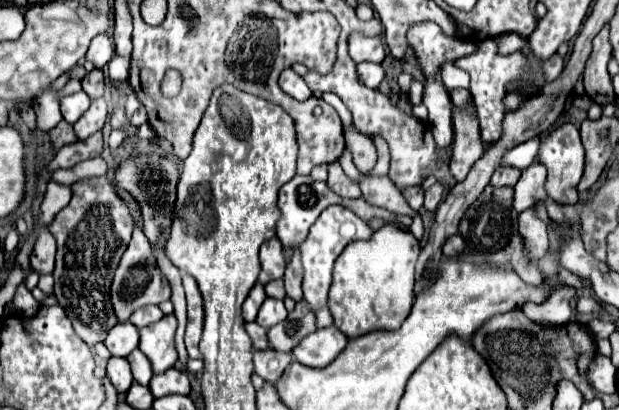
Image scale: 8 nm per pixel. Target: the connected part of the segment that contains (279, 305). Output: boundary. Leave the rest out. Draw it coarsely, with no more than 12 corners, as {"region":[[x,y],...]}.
{"region":[[272,297],[262,303],[256,323],[264,329],[284,321],[282,299]]}

